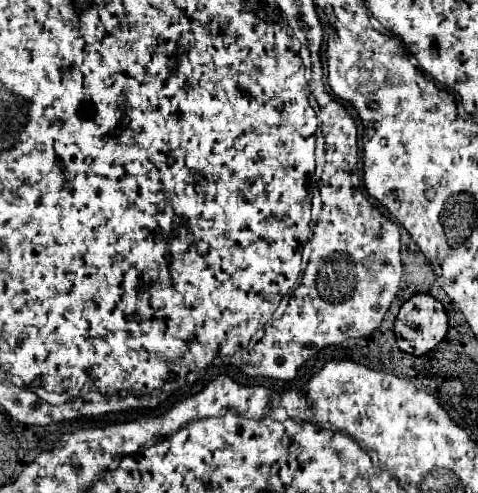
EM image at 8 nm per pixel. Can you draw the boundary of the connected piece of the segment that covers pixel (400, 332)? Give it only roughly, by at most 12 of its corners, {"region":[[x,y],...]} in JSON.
{"region":[[413,294],[395,320],[397,346],[423,356],[447,336],[447,310]]}

